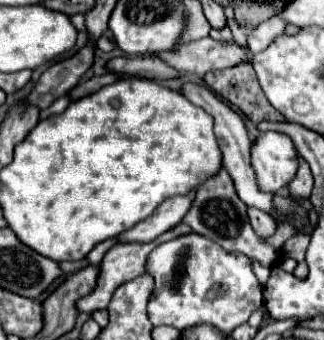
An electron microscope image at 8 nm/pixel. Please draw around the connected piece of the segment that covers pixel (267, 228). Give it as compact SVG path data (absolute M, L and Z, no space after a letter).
M251 209L249 211L249 217L251 217L251 223L253 223L253 229L257 229L257 235L271 235L275 229L275 223L273 223L273 217L265 211L259 211L259 209Z

